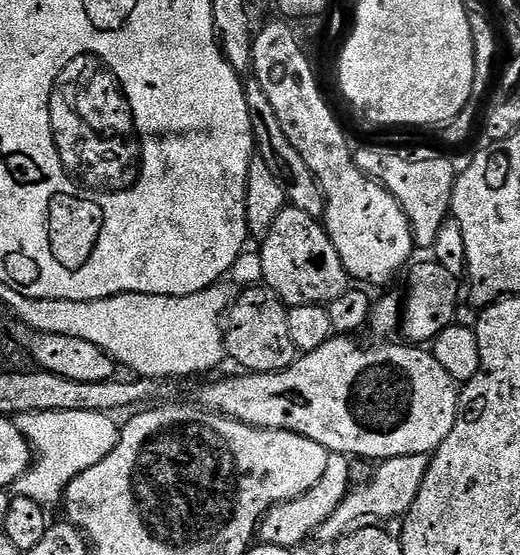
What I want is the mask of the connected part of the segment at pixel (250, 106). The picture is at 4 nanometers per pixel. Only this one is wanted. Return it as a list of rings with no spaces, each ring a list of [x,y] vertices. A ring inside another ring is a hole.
[[[255,78],[249,79],[244,84],[244,93],[246,94],[246,110],[250,110],[250,126],[256,139],[256,152],[266,162],[266,166],[274,178],[278,178],[278,186],[282,186],[285,201],[291,207],[298,210],[306,210],[306,214],[320,218],[324,215],[324,195],[320,189],[318,178],[306,166],[302,154],[290,146],[290,138],[286,138],[282,126],[278,123],[278,114],[274,114],[274,106],[270,106],[270,98],[266,98],[266,90]]]

